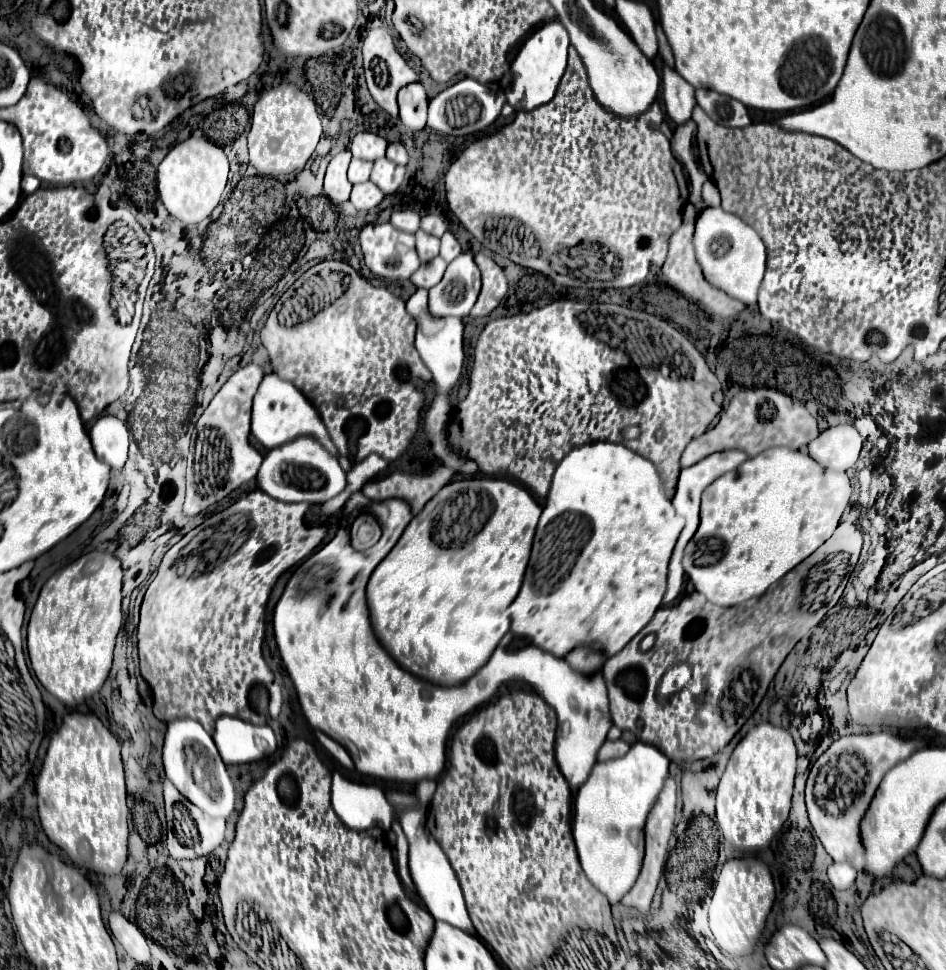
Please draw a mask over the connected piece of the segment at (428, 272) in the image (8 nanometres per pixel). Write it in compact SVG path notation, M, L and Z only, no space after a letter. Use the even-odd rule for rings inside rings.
M436 256L434 260L430 260L428 264L422 264L414 274L412 274L412 284L416 286L416 288L432 288L432 286L436 286L440 280L442 280L442 276L444 276L444 270L446 270L446 262L440 258L440 256Z

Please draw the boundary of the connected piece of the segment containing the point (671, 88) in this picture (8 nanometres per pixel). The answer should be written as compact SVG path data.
M664 66L662 76L662 100L666 106L666 114L670 120L680 126L690 120L692 108L696 106L694 88L680 78L680 74L668 66Z

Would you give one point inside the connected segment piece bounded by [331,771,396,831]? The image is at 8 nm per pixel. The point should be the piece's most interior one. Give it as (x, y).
(354, 803)

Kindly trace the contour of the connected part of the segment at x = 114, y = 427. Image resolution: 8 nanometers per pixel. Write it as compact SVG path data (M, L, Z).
M100 416L90 430L90 440L96 456L112 470L120 470L128 458L130 430L116 416Z

